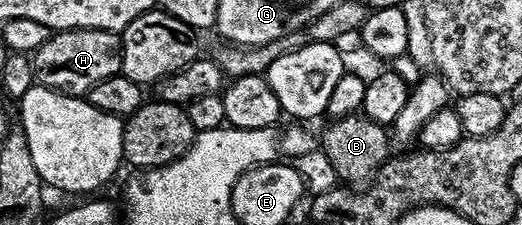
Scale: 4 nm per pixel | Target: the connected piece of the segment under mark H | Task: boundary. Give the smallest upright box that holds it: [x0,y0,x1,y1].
[31,29,121,97]

